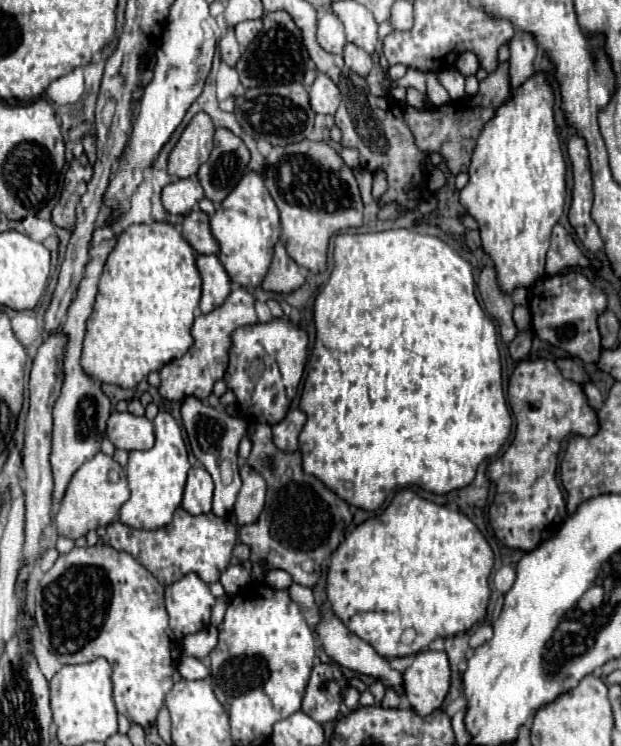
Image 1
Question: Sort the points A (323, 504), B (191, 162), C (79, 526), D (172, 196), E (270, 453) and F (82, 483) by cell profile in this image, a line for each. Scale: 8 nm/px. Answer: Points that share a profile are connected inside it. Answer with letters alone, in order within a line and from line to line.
A E
B
C F
D

